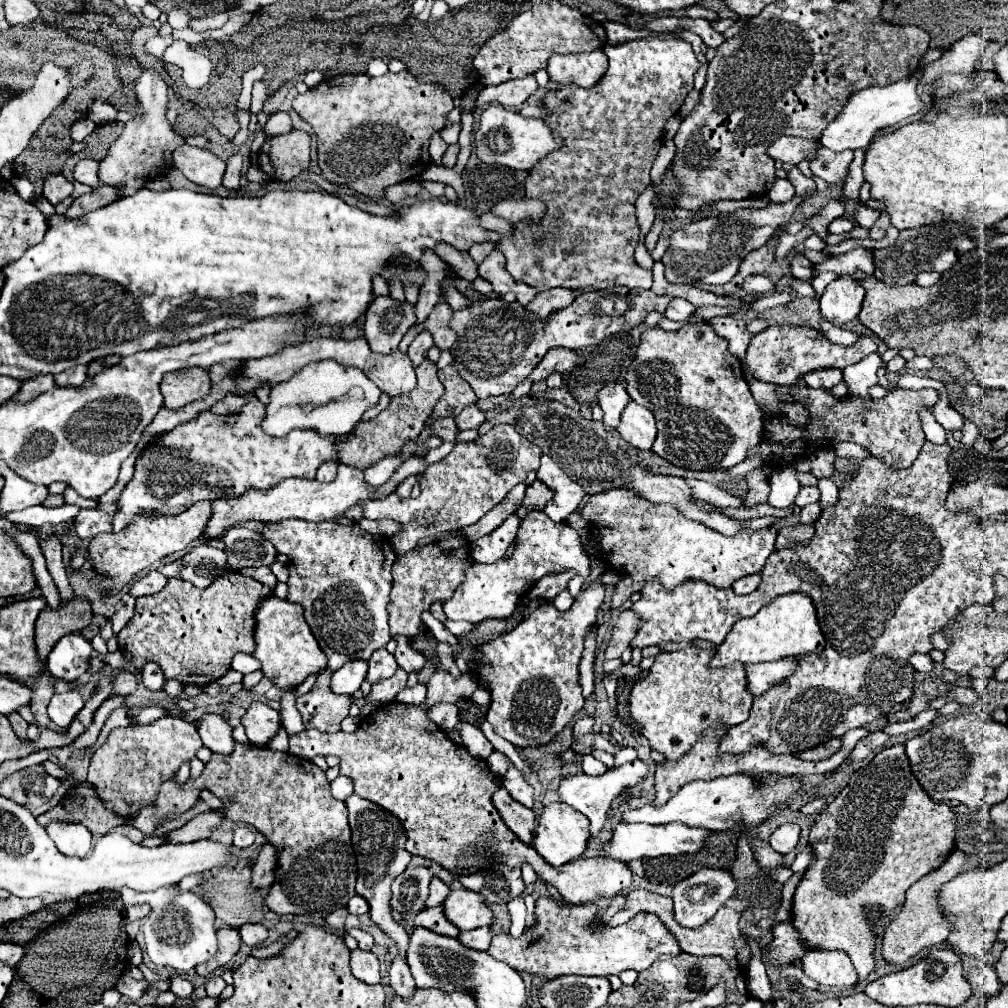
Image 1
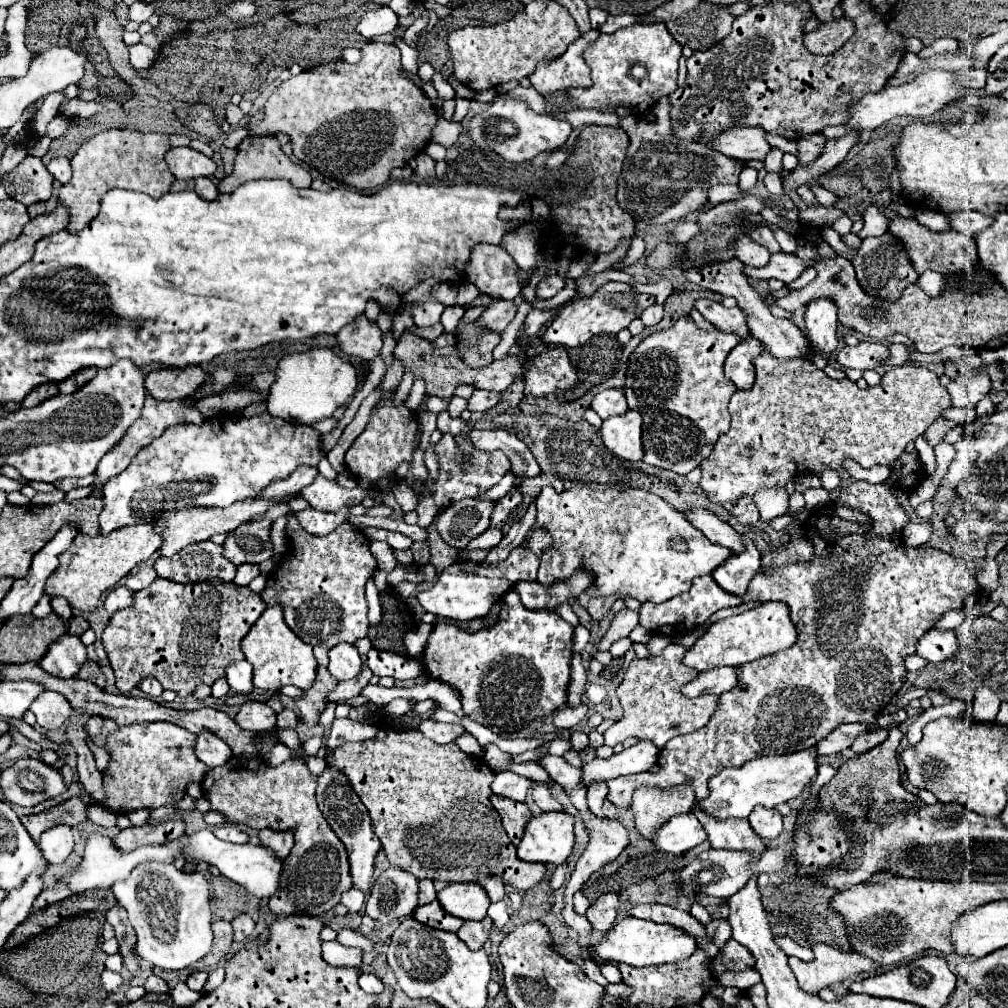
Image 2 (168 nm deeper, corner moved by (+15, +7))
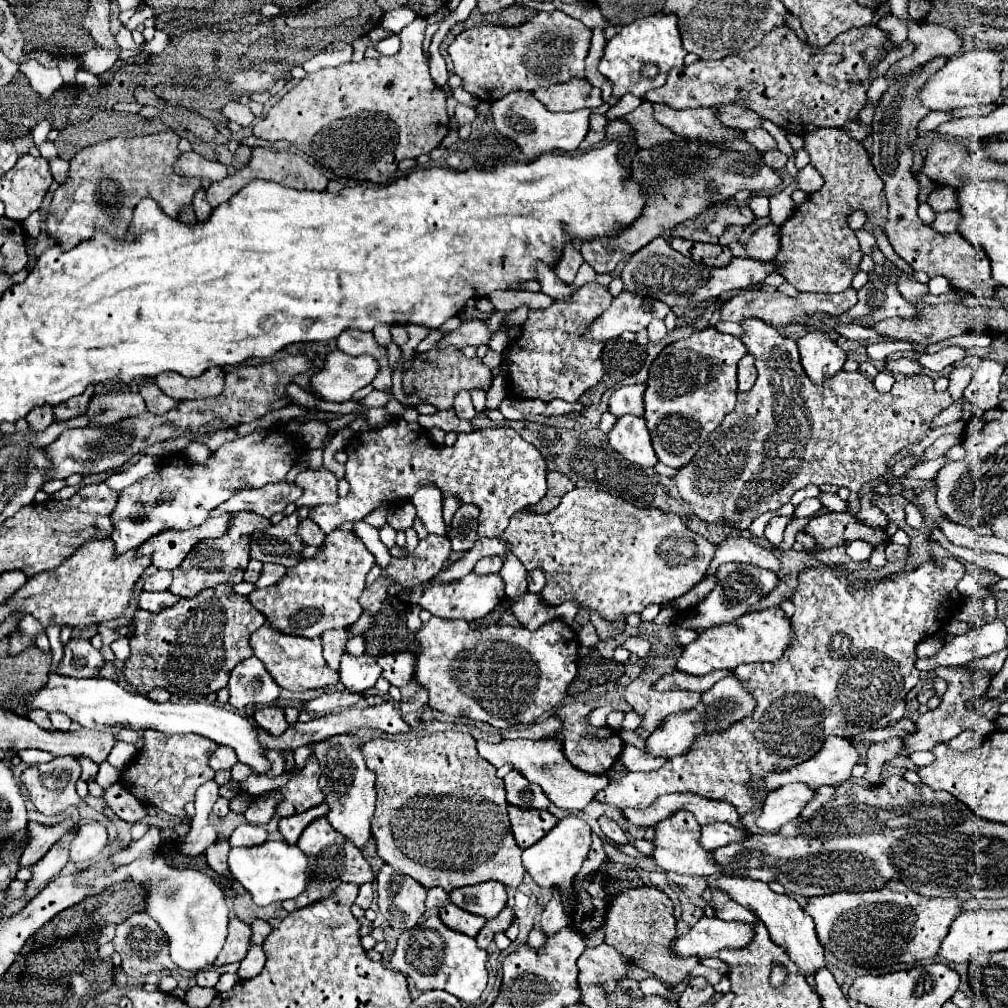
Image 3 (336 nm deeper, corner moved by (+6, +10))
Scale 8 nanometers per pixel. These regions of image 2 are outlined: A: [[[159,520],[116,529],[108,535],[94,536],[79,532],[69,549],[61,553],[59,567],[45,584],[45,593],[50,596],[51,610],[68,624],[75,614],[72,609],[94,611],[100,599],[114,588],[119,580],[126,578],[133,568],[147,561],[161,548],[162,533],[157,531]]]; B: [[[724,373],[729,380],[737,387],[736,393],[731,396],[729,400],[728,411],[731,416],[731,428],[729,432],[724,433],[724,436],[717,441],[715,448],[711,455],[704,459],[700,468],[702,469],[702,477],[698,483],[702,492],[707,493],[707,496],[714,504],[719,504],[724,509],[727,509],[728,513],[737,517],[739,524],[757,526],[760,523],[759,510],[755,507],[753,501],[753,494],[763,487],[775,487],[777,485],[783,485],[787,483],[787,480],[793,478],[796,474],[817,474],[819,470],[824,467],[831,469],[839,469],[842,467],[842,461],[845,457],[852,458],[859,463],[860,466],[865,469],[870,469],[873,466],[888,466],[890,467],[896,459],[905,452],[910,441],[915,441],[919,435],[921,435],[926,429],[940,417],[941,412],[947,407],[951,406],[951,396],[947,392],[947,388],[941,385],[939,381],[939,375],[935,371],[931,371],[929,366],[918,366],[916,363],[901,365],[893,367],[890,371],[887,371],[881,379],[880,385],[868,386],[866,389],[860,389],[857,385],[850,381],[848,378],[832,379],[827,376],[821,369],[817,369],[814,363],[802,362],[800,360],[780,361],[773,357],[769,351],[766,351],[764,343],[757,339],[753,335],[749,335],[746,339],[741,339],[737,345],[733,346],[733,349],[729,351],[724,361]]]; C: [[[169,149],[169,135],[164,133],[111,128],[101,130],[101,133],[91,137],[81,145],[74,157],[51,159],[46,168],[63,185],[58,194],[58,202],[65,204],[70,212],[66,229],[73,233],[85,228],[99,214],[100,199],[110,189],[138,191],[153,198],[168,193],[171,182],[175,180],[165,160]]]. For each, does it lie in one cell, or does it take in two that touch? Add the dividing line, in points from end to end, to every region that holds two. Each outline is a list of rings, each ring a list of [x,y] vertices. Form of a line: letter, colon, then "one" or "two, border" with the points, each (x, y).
A: two, border (50, 597), (61, 595), (72, 608)
B: two, border (765, 351), (753, 361), (754, 383), (748, 388), (738, 390)
C: two, border (70, 158), (71, 178), (63, 185)

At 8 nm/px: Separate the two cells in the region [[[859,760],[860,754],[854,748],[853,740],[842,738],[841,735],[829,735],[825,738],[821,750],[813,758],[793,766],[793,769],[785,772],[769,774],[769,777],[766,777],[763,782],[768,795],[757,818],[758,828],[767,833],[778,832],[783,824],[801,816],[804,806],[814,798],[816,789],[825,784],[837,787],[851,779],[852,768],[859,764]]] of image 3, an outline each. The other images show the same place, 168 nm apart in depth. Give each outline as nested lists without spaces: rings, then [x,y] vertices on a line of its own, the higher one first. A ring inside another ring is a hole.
[[[829,735],[825,738],[824,744],[813,756],[806,762],[793,766],[793,769],[788,769],[785,772],[777,772],[769,774],[766,777],[763,786],[767,793],[776,790],[780,786],[785,786],[785,784],[801,783],[806,784],[810,789],[816,790],[825,784],[828,786],[837,787],[839,784],[846,782],[851,779],[852,768],[859,764],[860,754],[858,750],[853,746],[853,740],[842,738],[841,735]]]
[[[793,783],[780,786],[768,793],[759,812],[757,826],[767,833],[776,833],[783,824],[801,816],[801,812],[816,792],[806,784]]]

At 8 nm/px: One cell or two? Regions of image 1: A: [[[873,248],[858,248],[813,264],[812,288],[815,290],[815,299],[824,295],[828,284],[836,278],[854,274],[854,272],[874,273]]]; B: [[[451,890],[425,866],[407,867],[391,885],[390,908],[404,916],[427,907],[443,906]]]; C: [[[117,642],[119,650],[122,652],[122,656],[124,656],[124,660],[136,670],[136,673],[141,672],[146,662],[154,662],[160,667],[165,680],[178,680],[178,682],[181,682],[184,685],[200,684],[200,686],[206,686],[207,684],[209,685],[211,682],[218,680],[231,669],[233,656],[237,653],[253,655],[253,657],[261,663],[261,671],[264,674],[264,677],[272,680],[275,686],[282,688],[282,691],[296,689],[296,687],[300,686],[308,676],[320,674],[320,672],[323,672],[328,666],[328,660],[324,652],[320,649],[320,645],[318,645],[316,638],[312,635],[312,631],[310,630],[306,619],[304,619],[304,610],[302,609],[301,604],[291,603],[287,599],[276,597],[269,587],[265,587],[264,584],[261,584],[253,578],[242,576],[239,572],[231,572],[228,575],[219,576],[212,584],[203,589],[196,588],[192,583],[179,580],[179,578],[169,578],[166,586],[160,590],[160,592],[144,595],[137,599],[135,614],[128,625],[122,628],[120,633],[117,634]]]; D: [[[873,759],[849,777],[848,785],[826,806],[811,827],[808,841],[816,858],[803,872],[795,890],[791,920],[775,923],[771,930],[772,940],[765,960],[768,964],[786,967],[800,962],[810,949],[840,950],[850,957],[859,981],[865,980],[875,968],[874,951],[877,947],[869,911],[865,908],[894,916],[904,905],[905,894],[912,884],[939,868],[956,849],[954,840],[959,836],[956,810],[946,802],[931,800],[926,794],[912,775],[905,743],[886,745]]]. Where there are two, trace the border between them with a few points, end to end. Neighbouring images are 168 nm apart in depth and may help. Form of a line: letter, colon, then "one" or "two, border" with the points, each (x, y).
A: two, border (839, 276), (832, 271), (824, 271), (813, 277)
B: two, border (434, 878), (428, 886), (428, 894), (425, 899), (427, 906)
C: two, border (275, 595), (266, 597), (255, 611), (255, 625), (252, 633), (254, 637), (253, 654)
D: two, border (791, 920), (792, 926), (810, 948)

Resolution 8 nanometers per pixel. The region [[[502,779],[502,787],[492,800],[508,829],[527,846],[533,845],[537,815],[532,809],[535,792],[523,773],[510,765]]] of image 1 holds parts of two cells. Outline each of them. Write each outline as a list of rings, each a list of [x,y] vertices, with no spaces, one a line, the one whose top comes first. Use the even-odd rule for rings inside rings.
[[[510,765],[506,774],[501,779],[502,787],[506,788],[506,791],[514,800],[532,809],[533,801],[535,800],[534,788],[526,782],[527,780],[523,773],[514,768],[514,765]]]
[[[503,787],[494,793],[492,800],[508,829],[527,846],[533,845],[538,819],[535,811],[514,800]]]

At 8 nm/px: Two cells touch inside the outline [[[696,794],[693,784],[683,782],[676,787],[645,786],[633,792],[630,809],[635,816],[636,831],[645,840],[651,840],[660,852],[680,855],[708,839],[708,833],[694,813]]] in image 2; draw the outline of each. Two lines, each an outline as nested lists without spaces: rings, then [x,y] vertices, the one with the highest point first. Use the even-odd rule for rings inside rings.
[[[683,782],[676,787],[645,786],[633,792],[630,809],[635,816],[636,831],[645,840],[670,817],[687,813],[694,808],[696,794],[693,784]]]
[[[694,810],[674,815],[653,832],[652,843],[660,852],[680,855],[708,839],[708,833],[695,816]]]

